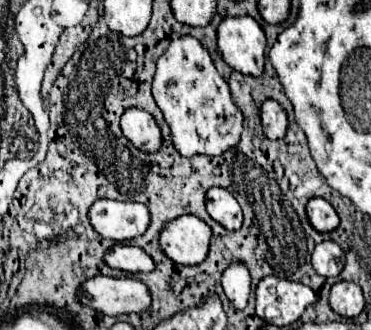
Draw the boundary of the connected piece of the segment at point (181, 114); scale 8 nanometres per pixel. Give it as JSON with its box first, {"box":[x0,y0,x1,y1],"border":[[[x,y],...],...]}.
{"box":[153,37,243,157],"border":[[[195,37],[173,39],[159,57],[153,97],[171,129],[171,141],[183,157],[221,155],[239,143],[243,113],[233,103],[229,85],[217,73],[207,49]]]}

